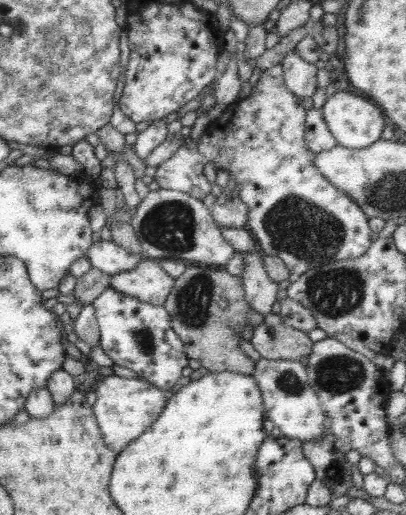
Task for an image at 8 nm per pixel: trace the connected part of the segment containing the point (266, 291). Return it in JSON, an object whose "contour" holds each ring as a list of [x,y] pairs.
{"contour":[[[242,253],[245,258],[245,271],[241,273],[245,301],[261,315],[269,315],[277,300],[278,283],[266,273],[262,254]]]}

